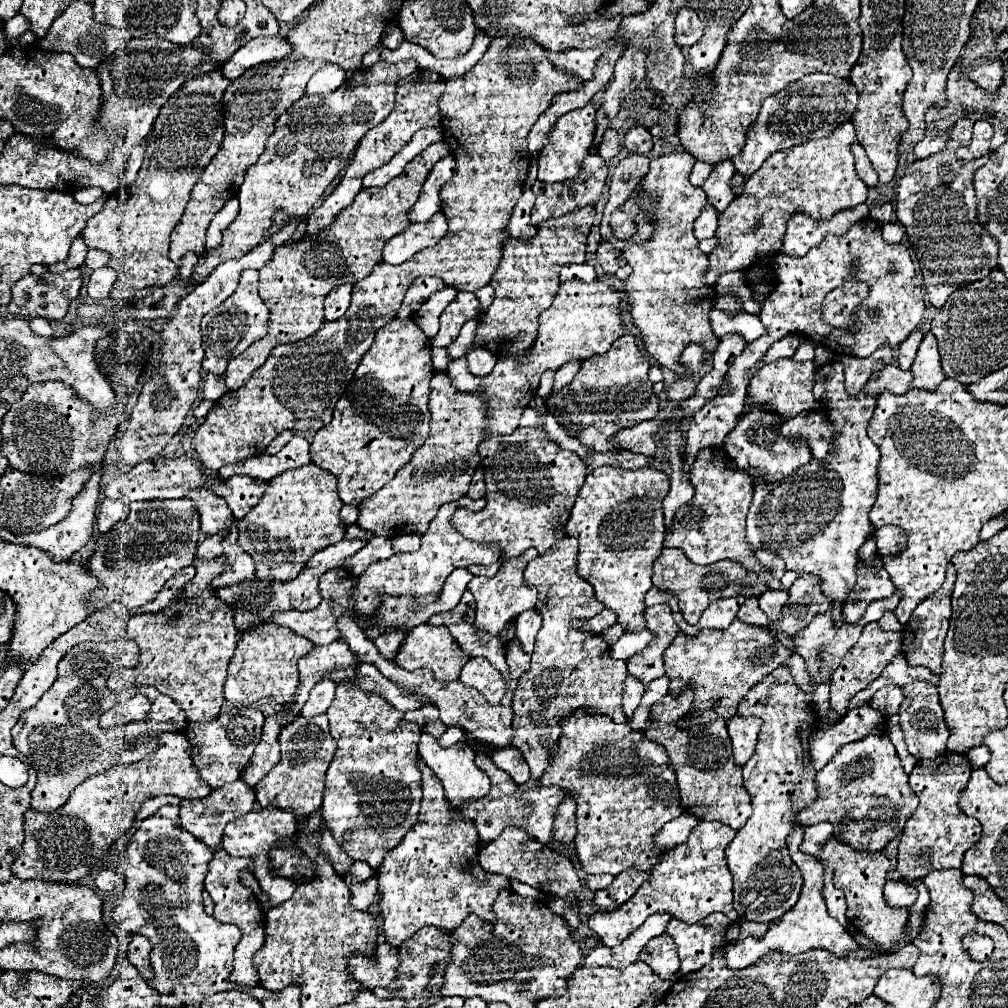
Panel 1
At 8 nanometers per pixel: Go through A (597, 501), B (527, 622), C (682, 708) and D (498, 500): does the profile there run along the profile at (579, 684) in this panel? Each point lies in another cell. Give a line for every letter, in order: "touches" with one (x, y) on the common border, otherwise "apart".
A: touches (581, 576)
B: touches (537, 630)
C: apart
D: touches (553, 545)

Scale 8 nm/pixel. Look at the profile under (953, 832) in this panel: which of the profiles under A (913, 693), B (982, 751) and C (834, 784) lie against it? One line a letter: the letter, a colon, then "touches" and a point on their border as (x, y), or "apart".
A: touches (934, 757)
B: touches (968, 760)
C: touches (915, 808)

